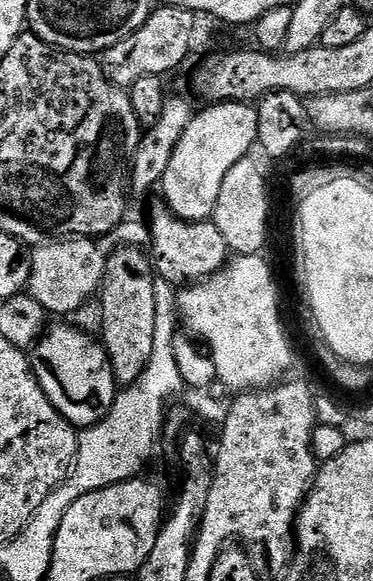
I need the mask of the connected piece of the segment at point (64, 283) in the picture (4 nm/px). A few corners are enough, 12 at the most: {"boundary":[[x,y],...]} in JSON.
{"boundary":[[88,237],[31,252],[27,294],[53,316],[99,292],[105,252]]}

